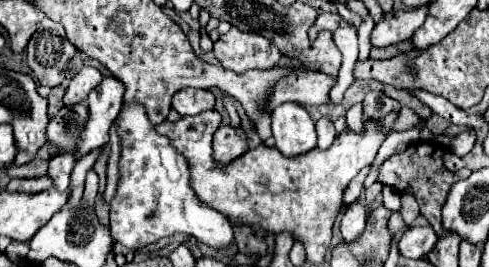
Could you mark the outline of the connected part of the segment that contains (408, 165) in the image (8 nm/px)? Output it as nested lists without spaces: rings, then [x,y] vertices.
[[[417,143],[417,145],[409,145],[405,151],[391,155],[379,169],[379,181],[383,185],[389,185],[397,191],[405,191],[411,189],[411,193],[415,195],[419,207],[421,207],[421,215],[429,221],[431,227],[435,227],[437,231],[441,229],[441,209],[445,203],[445,197],[449,193],[449,187],[459,181],[459,179],[467,179],[471,175],[471,171],[463,169],[457,173],[449,173],[443,167],[443,149],[437,149],[431,143]]]

